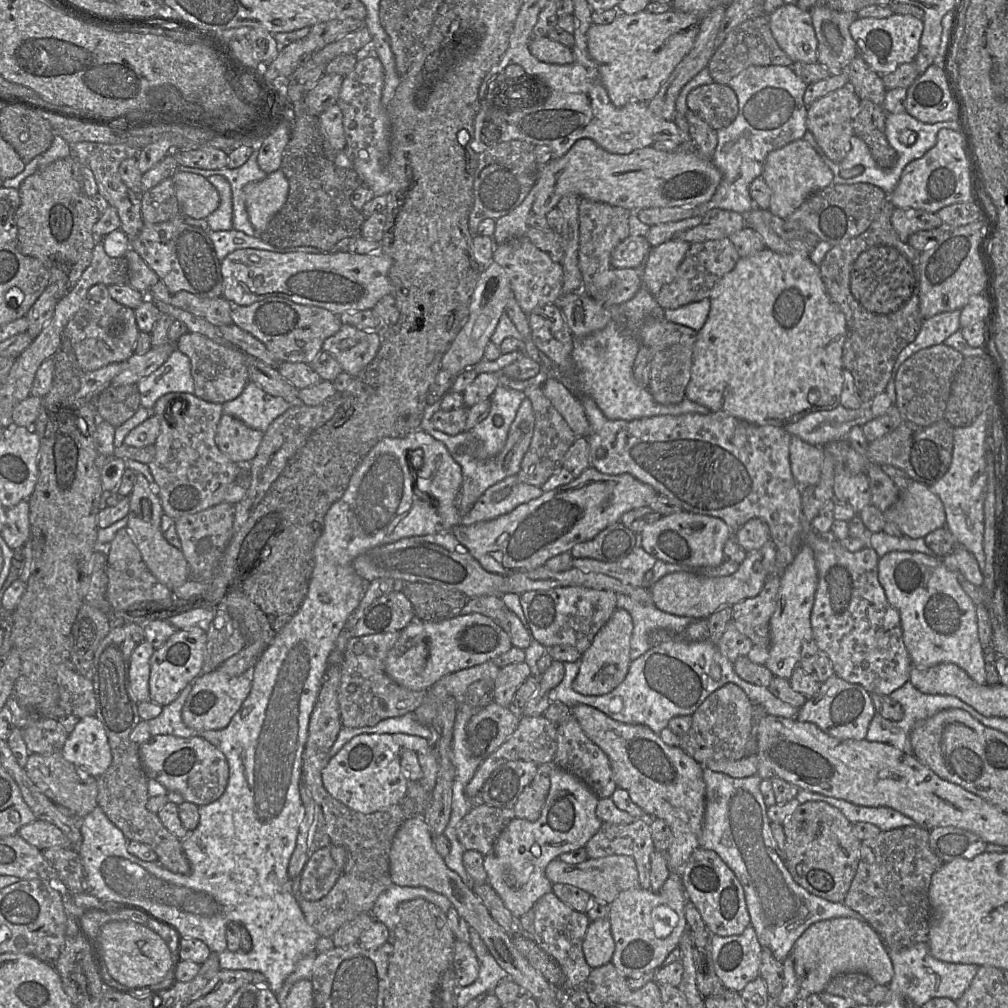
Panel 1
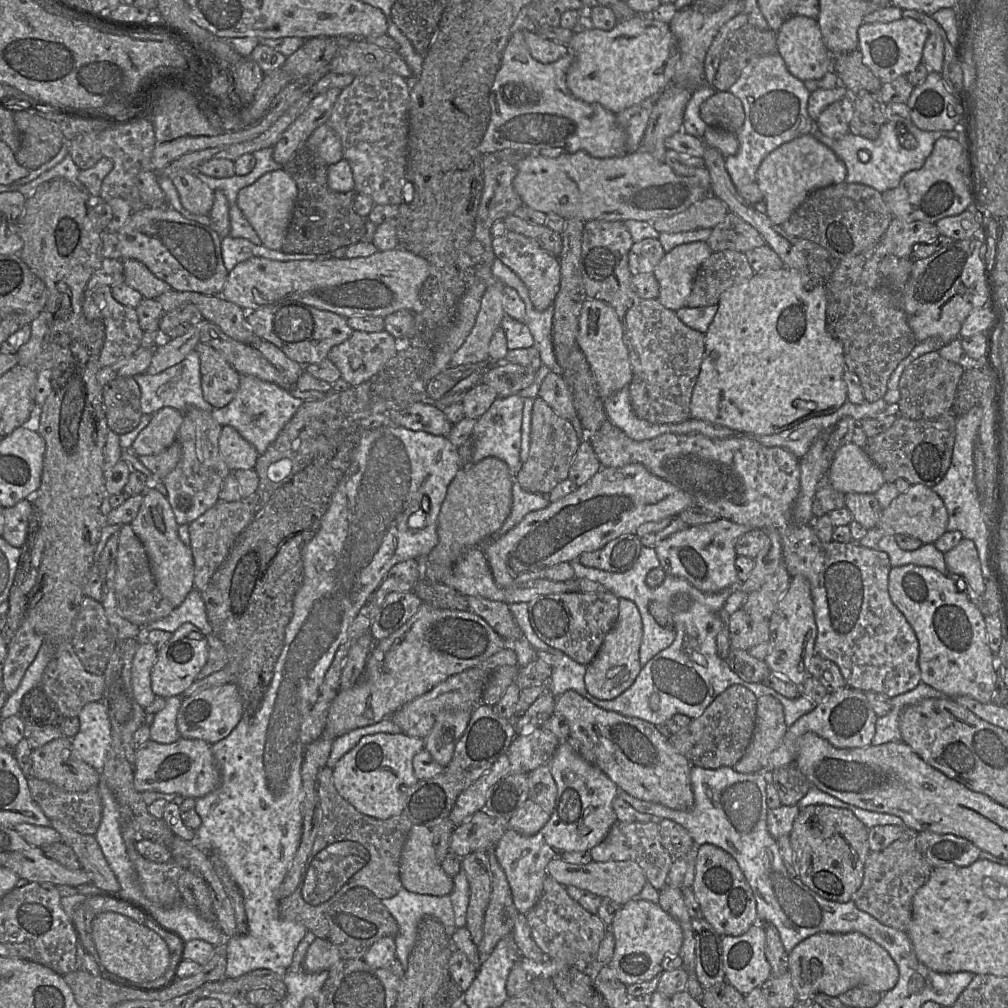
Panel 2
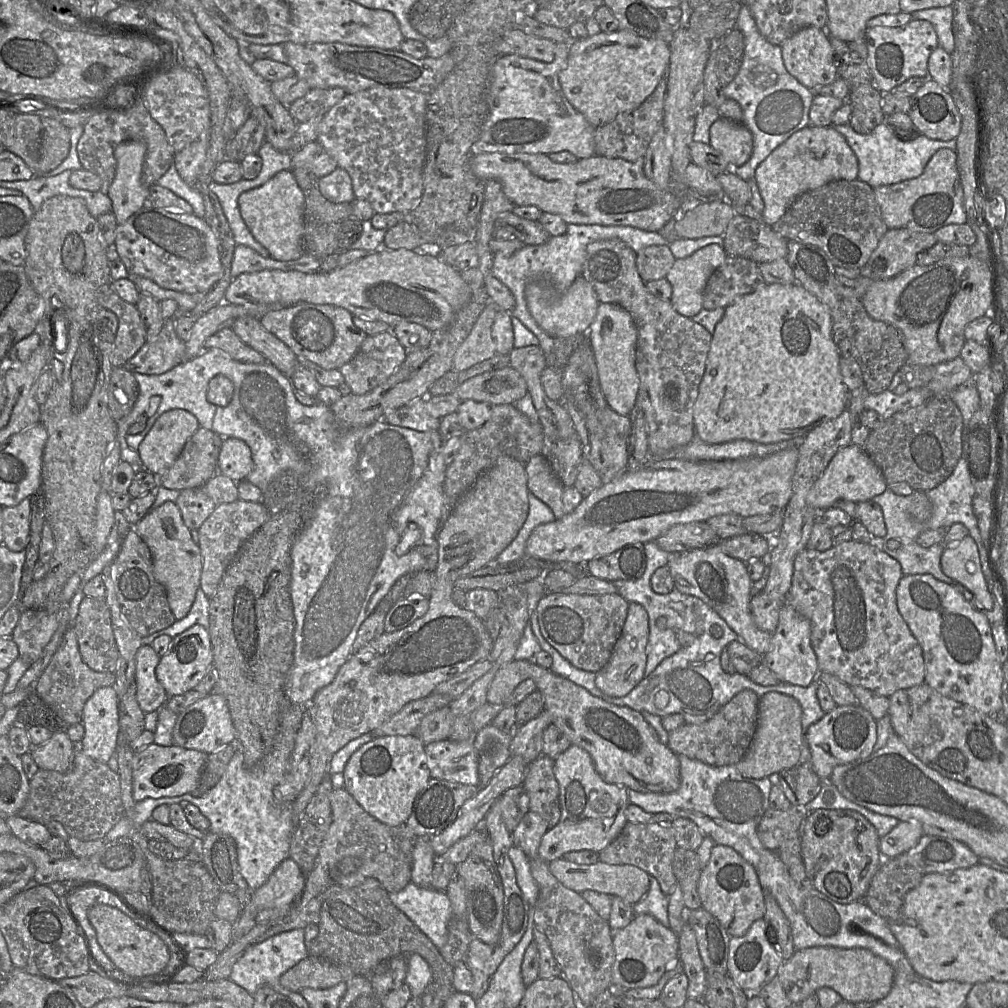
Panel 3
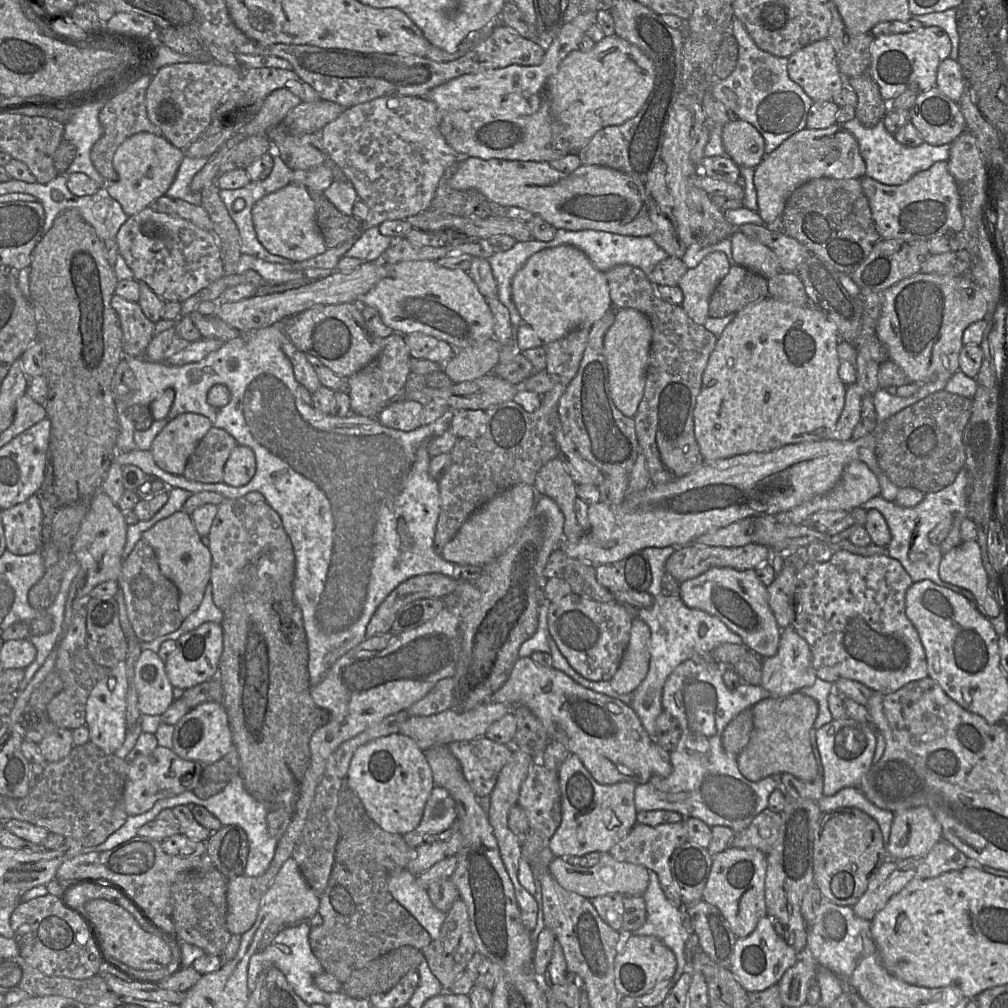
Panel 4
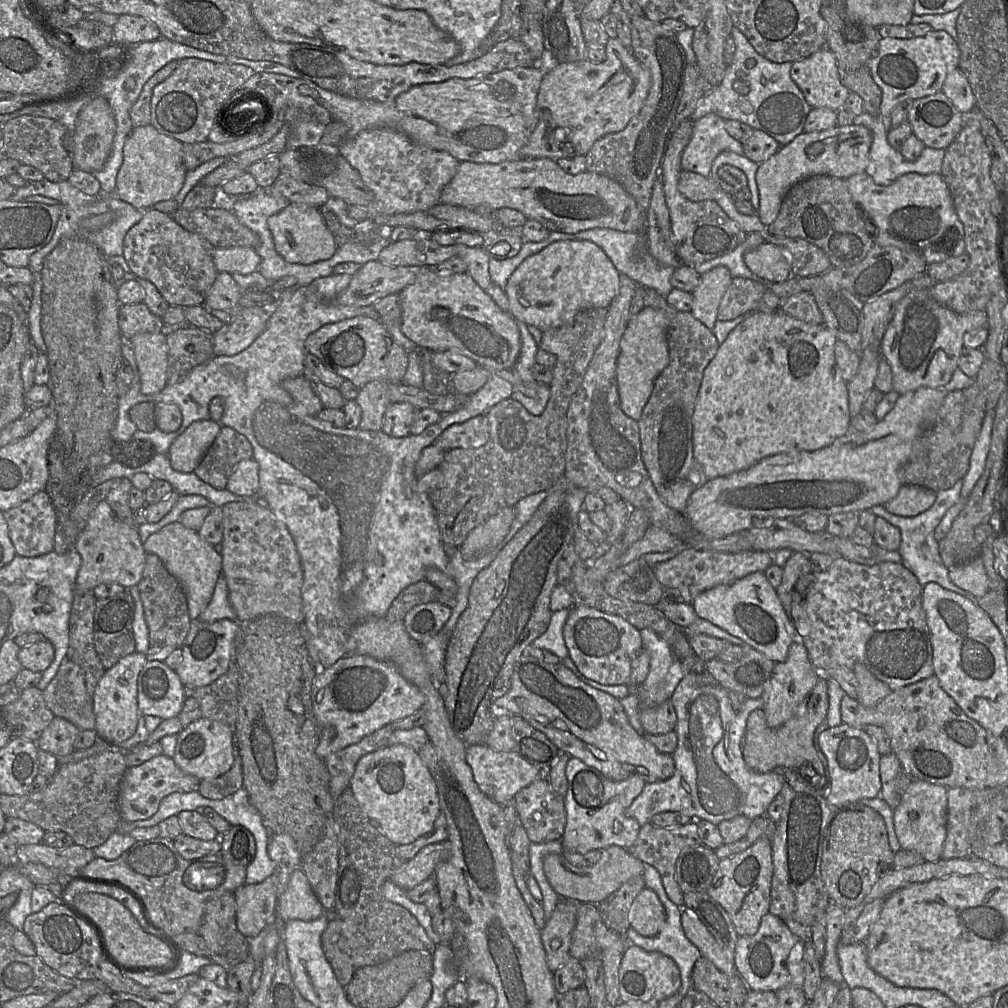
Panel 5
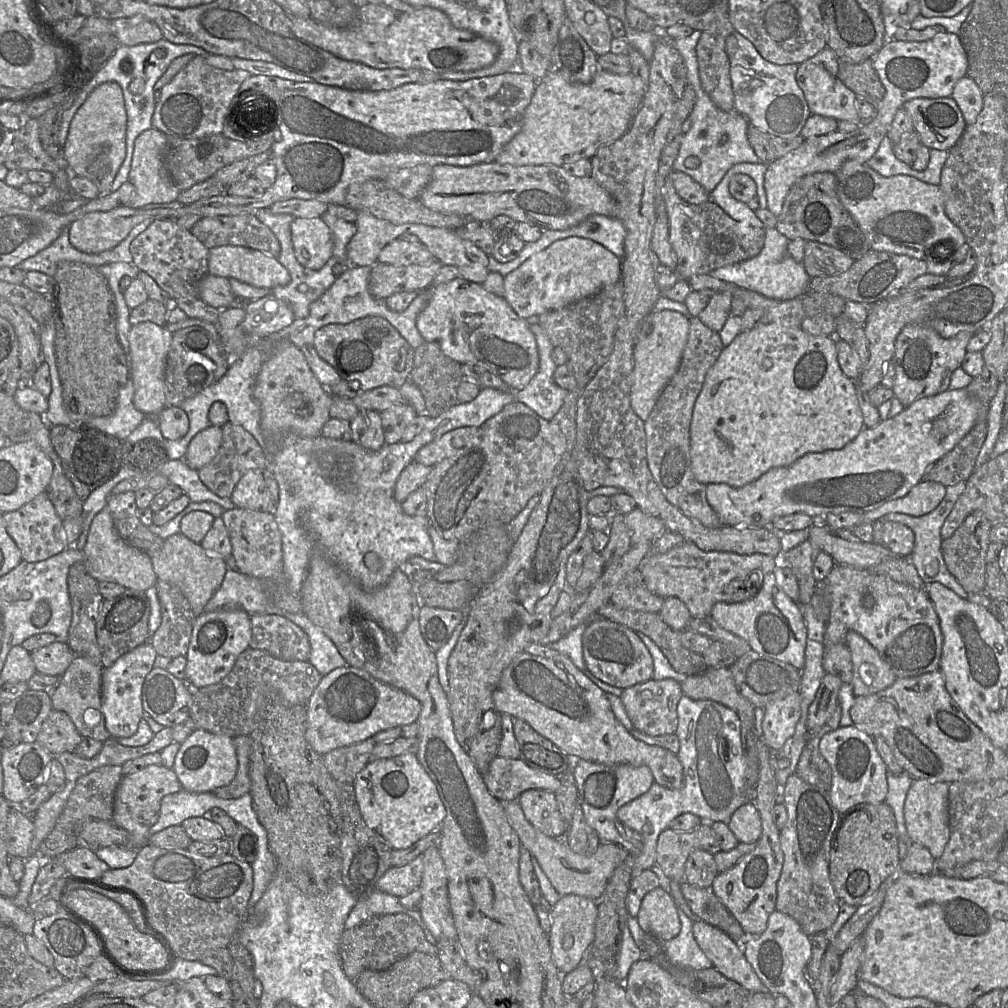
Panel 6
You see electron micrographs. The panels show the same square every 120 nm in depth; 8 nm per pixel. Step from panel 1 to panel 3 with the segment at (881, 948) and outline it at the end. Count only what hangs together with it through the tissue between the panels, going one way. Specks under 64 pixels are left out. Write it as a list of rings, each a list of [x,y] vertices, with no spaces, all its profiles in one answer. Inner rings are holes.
[[[815,946],[796,950],[778,970],[782,987],[793,1004],[799,1004],[821,987],[829,987],[841,995],[843,1000],[878,1002],[886,997],[894,982],[894,969],[882,957],[865,948],[838,948]]]

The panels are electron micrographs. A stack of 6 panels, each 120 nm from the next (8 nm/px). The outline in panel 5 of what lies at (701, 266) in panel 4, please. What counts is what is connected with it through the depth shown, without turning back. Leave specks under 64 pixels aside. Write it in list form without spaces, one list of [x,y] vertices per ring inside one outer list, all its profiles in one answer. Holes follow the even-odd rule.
[[[717,266],[701,275],[698,286],[691,293],[693,306],[690,313],[710,330],[718,320],[718,308],[731,280],[729,270]]]

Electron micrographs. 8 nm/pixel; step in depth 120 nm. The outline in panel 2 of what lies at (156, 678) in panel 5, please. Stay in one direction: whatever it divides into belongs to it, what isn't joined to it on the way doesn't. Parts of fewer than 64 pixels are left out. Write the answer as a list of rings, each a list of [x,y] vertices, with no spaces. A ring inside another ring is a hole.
[[[142,637],[133,659],[131,679],[134,697],[143,708],[150,706],[157,698],[151,685],[151,670],[157,655],[155,647]]]

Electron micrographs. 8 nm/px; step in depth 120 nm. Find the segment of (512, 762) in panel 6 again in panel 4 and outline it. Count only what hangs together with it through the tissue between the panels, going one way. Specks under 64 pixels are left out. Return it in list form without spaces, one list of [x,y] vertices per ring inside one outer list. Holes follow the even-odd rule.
[[[485,736],[447,745],[459,761],[463,775],[481,800],[492,793],[502,767],[513,754],[512,744],[501,744]]]

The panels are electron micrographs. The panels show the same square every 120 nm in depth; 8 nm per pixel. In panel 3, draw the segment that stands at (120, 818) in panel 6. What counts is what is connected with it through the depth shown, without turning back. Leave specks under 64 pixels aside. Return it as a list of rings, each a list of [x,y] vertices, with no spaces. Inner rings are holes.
[[[153,742],[133,758],[133,798],[139,802],[145,798],[181,796],[198,787],[209,754],[177,745],[161,746]]]

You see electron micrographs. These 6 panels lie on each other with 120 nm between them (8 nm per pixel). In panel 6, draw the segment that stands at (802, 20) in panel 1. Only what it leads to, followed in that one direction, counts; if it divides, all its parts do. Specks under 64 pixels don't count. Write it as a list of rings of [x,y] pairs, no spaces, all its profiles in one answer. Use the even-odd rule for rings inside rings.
[[[825,47],[799,65],[796,73],[797,84],[804,93],[811,114],[834,118],[837,121],[861,122],[855,103],[858,96],[839,79],[839,62],[835,52]]]

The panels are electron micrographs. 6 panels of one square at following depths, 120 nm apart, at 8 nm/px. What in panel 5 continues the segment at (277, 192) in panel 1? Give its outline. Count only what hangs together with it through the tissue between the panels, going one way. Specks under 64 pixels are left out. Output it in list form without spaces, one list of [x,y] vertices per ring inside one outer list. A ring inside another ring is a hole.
[[[290,203],[282,211],[267,220],[274,247],[286,261],[298,264],[313,264],[333,256],[338,246],[326,226],[320,210],[313,206]]]

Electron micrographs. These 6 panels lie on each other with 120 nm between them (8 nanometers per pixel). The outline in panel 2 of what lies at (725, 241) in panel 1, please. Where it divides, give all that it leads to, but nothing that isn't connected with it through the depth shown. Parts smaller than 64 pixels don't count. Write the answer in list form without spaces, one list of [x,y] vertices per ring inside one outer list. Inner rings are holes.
[[[733,250],[712,252],[696,273],[686,307],[716,305],[723,292],[754,274],[745,254]]]

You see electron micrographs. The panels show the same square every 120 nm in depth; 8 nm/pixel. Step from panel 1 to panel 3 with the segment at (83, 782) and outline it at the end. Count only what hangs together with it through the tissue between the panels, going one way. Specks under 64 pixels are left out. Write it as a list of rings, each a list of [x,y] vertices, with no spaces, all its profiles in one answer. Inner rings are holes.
[[[66,731],[55,732],[46,742],[33,746],[31,754],[39,769],[66,773],[73,765],[75,744]]]

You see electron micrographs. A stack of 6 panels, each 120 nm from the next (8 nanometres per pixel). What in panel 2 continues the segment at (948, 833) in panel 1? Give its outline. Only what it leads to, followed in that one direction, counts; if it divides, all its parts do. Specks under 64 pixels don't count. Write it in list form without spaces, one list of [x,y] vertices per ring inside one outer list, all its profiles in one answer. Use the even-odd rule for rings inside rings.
[[[919,832],[917,847],[932,868],[966,867],[980,858],[981,850],[971,841],[954,834]]]

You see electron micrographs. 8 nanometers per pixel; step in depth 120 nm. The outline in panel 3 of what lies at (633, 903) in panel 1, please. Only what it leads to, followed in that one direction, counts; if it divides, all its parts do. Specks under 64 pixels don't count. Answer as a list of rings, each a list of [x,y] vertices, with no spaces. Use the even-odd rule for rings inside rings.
[[[648,914],[635,915],[626,927],[614,930],[613,947],[612,981],[626,990],[655,985],[678,959],[677,934]]]

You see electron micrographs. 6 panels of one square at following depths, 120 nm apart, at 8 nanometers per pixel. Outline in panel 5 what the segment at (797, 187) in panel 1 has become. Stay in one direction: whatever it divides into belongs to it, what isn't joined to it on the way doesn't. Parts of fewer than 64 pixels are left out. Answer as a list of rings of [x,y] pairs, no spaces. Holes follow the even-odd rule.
[[[837,125],[827,130],[802,132],[789,144],[782,146],[776,154],[759,164],[756,173],[760,199],[758,217],[761,222],[768,227],[776,220],[786,193],[803,179],[816,175],[847,179],[865,172],[869,163],[872,139],[871,130],[863,125]]]

